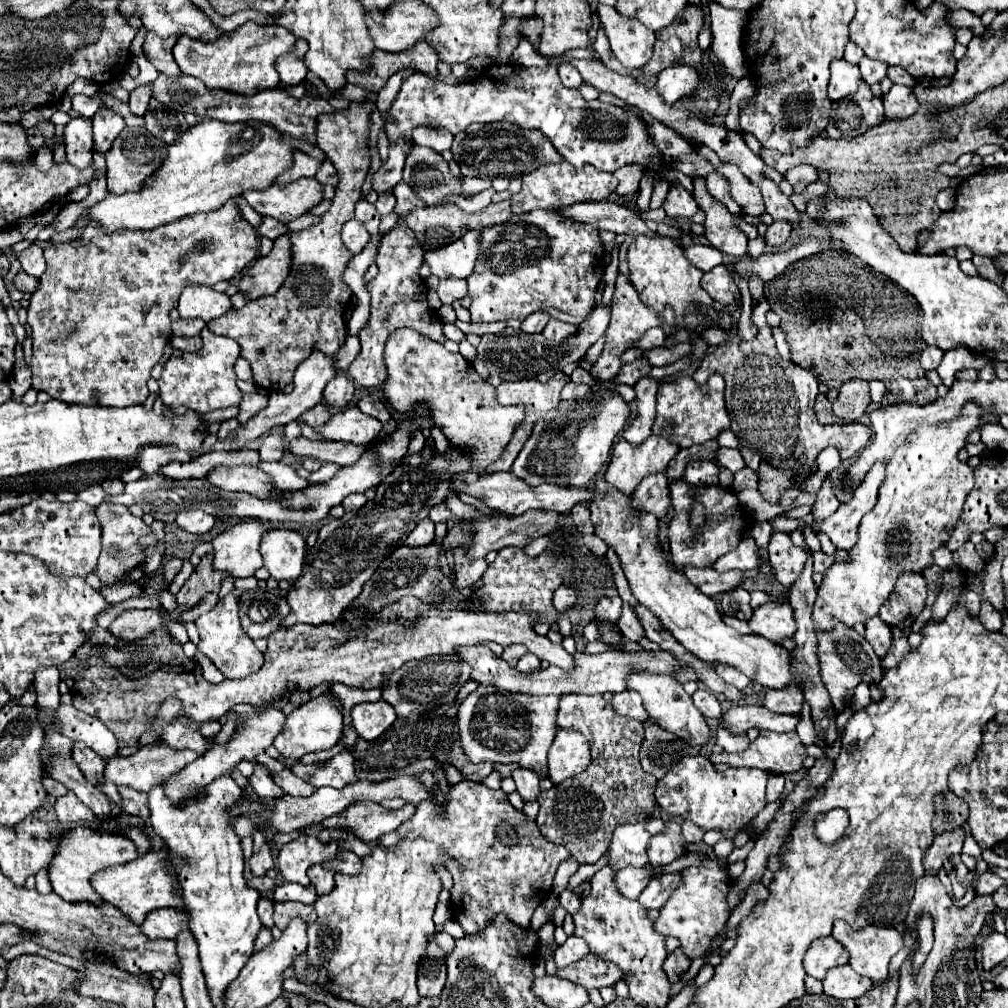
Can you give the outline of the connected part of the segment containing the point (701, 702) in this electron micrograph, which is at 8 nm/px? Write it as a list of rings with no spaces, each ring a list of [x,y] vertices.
[[[697,690],[691,698],[693,698],[695,706],[699,708],[699,712],[705,718],[721,718],[721,704],[719,704],[719,700],[715,698],[713,692],[709,692],[709,690]]]

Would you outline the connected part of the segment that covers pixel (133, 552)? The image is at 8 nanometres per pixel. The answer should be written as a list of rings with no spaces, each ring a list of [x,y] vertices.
[[[103,502],[95,508],[95,514],[101,522],[101,532],[103,532],[103,550],[101,550],[99,564],[97,564],[97,576],[103,586],[113,586],[113,584],[123,582],[137,566],[145,562],[145,550],[139,546],[139,538],[147,536],[149,530],[141,518],[135,518],[127,510],[127,506]]]

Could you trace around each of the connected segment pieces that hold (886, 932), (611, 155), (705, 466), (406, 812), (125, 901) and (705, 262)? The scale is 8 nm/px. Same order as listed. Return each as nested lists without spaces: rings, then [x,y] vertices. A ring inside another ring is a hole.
[[[841,920],[833,926],[833,938],[847,948],[849,964],[857,974],[863,974],[873,982],[887,978],[889,960],[903,948],[903,936],[897,930],[867,926],[855,932]]]
[[[507,64],[507,82],[479,76],[477,80],[449,86],[425,74],[411,74],[405,78],[399,94],[387,110],[385,134],[391,142],[389,160],[373,176],[373,190],[377,194],[391,192],[401,182],[403,162],[411,148],[411,132],[417,126],[439,126],[451,134],[463,132],[469,124],[507,120],[521,128],[541,130],[555,150],[573,166],[593,164],[599,170],[617,170],[627,164],[649,164],[651,154],[659,154],[647,136],[647,126],[631,110],[603,104],[599,100],[585,102],[579,90],[569,90],[561,84],[555,66],[525,68]]]
[[[691,462],[685,470],[685,480],[689,480],[695,486],[707,486],[707,484],[717,484],[717,474],[719,468],[713,462]]]
[[[359,802],[343,810],[339,816],[323,820],[323,826],[341,828],[353,832],[363,842],[371,842],[387,832],[397,830],[413,814],[415,814],[415,804],[405,804],[399,810],[389,810],[375,802]]]
[[[149,852],[145,856],[139,856],[127,864],[119,864],[119,866],[111,866],[103,872],[99,872],[93,880],[91,886],[95,888],[95,892],[109,904],[113,904],[115,908],[119,908],[127,918],[131,918],[131,922],[135,922],[137,926],[145,920],[145,916],[155,910],[155,908],[165,908],[165,906],[179,906],[183,904],[183,900],[179,896],[173,894],[173,886],[175,886],[175,876],[171,876],[163,864],[163,854],[161,852]]]
[[[675,238],[679,242],[679,246],[685,250],[685,258],[695,266],[699,268],[701,272],[707,272],[711,268],[715,268],[717,264],[723,262],[723,254],[719,250],[715,250],[713,246],[709,244],[701,244],[699,240],[697,242],[691,242],[689,246],[685,246],[679,238]]]

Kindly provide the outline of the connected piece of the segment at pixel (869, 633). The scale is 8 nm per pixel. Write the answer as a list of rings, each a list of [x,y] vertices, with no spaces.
[[[879,616],[869,618],[865,622],[865,638],[873,646],[875,654],[883,658],[891,646],[891,628],[887,628],[887,624]]]

